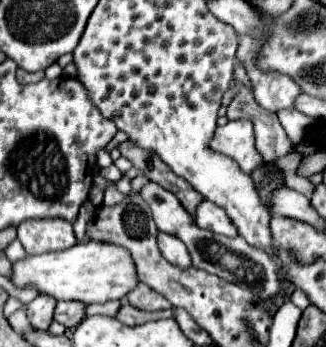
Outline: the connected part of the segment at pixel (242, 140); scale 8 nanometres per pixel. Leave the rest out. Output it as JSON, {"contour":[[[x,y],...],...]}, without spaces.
{"contour":[[[230,120],[226,126],[218,126],[210,142],[214,152],[220,152],[238,162],[240,170],[252,174],[262,166],[262,156],[254,148],[254,126],[250,120]]]}

